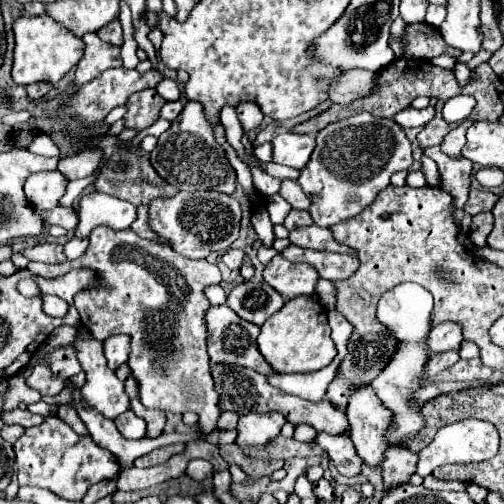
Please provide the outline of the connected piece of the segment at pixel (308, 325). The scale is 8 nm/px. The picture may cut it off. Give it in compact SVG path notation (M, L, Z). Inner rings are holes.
M293 297L277 311L257 337L257 349L277 373L311 373L327 367L337 355L331 337L325 333L327 311L315 297Z

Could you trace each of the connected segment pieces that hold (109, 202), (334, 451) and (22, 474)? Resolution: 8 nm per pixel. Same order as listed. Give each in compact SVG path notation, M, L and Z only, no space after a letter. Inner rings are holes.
M87 193L79 201L77 217L79 217L79 225L75 237L85 239L99 225L107 225L115 231L127 229L135 221L137 213L129 201L105 193Z
M317 433L315 443L321 445L323 451L327 451L327 455L331 457L331 461L335 463L335 467L341 475L355 477L361 471L363 461L355 451L355 445L353 445L349 433L339 433L339 435Z
M51 415L39 427L25 429L23 437L15 441L19 485L35 485L53 491L67 501L81 501L87 489L99 481L115 481L121 465L113 453L95 445L89 435L75 433L63 419Z

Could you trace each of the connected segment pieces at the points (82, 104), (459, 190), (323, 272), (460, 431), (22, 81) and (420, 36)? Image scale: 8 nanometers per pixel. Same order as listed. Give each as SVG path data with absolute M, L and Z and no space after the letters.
M117 67L117 69L107 69L105 73L101 73L101 77L95 77L93 81L85 83L77 95L71 97L71 113L79 115L83 121L103 121L107 117L107 113L117 107L117 105L125 105L129 95L133 95L135 91L141 89L149 89L149 87L157 87L157 83L163 81L163 73L151 69L147 73L139 73L137 69L125 69L125 67Z
M441 147L426 148L425 155L429 155L437 163L439 173L445 181L443 189L453 197L457 225L461 225L461 231L467 233L471 225L471 215L463 211L463 205L469 195L469 177L471 177L473 163L467 157L449 157L447 153L441 151Z
M289 245L283 251L283 257L295 263L309 263L317 269L317 273L323 279L339 281L347 279L357 271L359 259L357 257L345 257L341 253L329 253L329 251L315 251L315 249L303 249L297 245Z
M465 419L465 421L457 421L451 425L445 425L437 431L435 439L419 453L419 463L417 463L417 473L421 477L431 475L431 471L439 465L445 463L473 463L473 461L485 461L495 457L499 447L499 433L495 429L495 425L487 423L487 421L479 421L479 419Z
M49 15L43 17L19 17L13 23L15 31L15 59L13 59L13 81L19 85L29 85L37 81L59 83L63 75L75 67L83 55L83 41L73 37L69 29L61 23L51 19Z
M429 23L407 25L405 39L407 39L405 57L409 57L409 59L433 59L433 57L443 55L443 53L453 55L457 59L461 55L461 51L455 47L449 47L443 41L441 33Z

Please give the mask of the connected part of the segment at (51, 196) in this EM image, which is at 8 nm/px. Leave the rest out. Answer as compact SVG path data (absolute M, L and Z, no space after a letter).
M59 170L38 172L30 175L25 182L24 192L33 207L53 209L65 193L67 179Z

